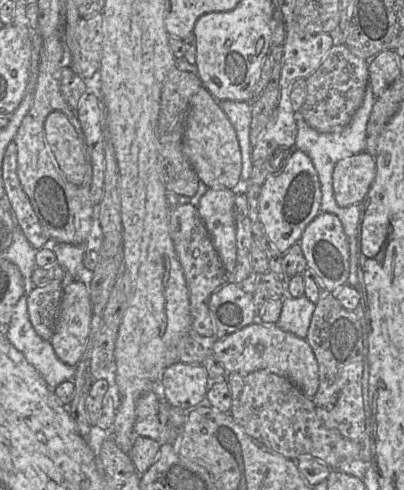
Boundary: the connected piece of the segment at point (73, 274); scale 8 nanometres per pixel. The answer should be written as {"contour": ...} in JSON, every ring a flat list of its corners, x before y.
{"contour":[[52,242,49,246,55,253,57,263,66,271,69,280,90,283,90,270,83,266,86,243]]}

